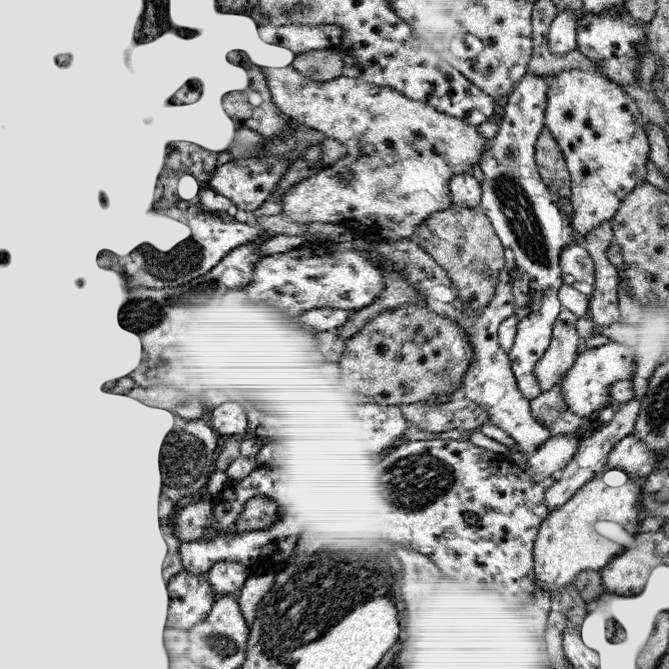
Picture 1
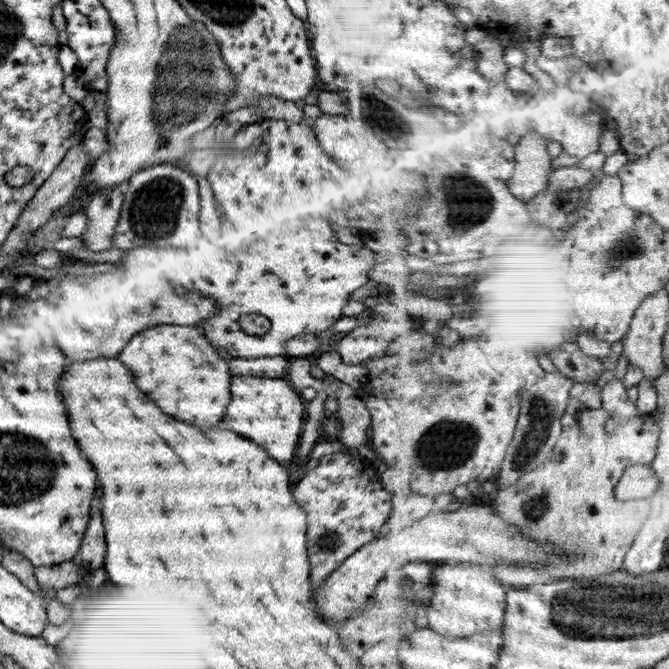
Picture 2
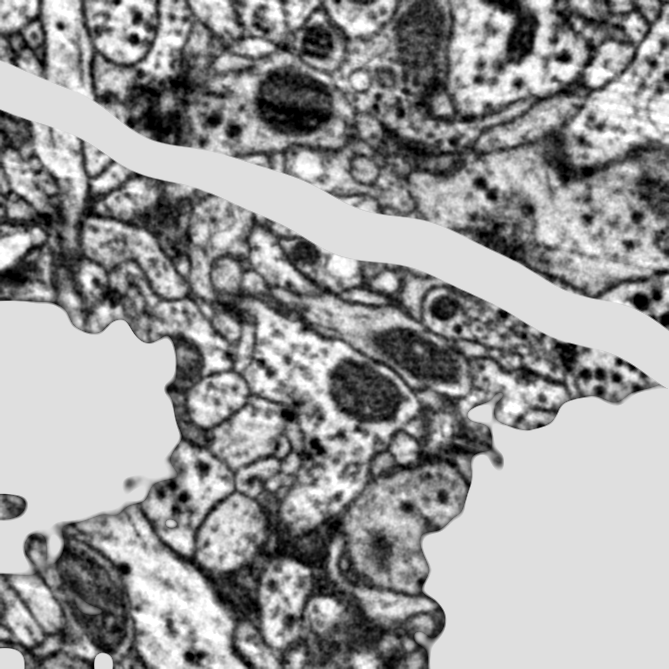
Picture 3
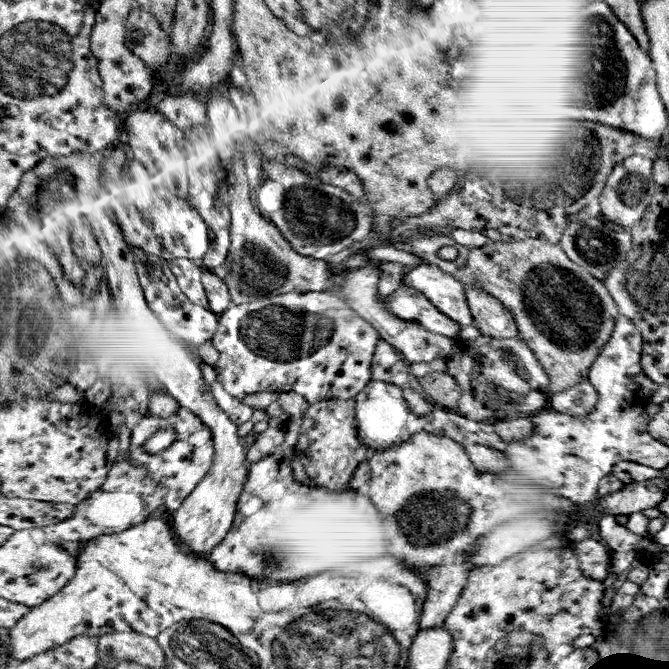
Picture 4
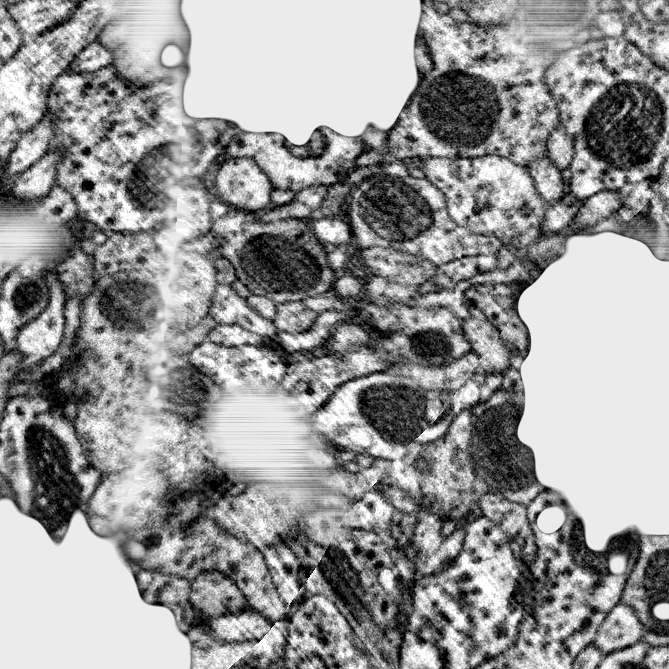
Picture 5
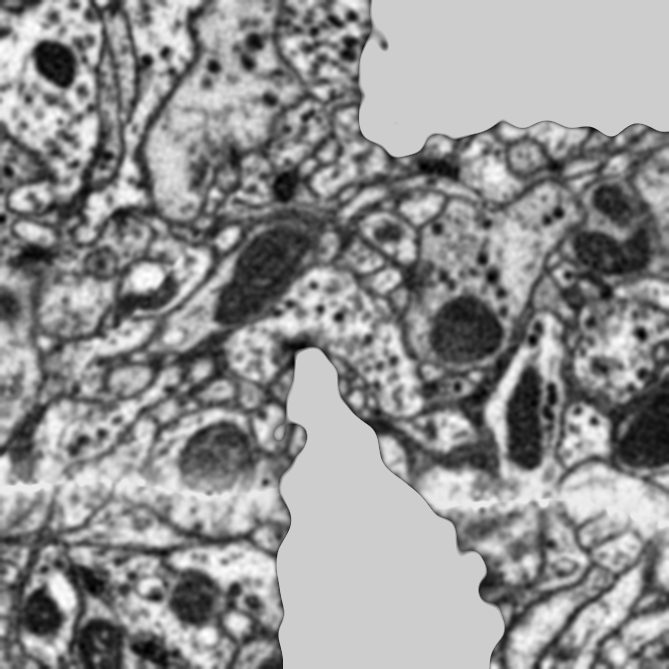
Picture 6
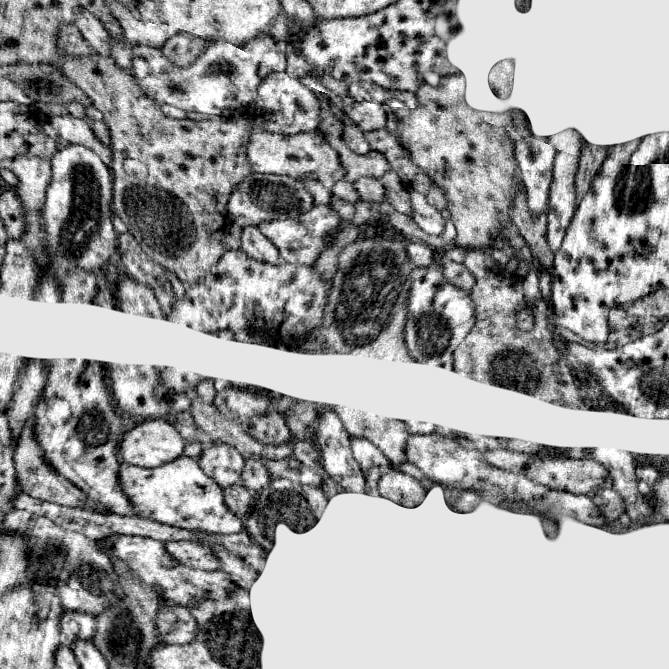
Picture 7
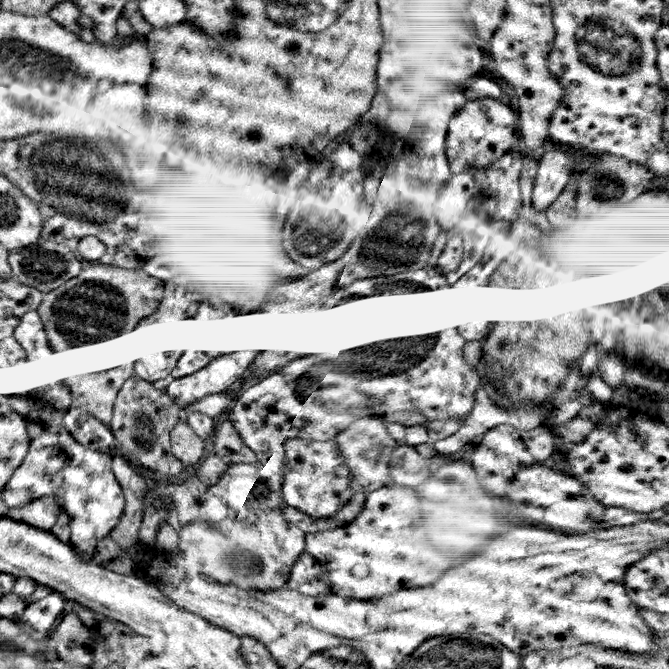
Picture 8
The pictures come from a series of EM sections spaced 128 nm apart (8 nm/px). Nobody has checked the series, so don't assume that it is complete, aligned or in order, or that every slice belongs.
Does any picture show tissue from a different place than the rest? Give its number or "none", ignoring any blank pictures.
2

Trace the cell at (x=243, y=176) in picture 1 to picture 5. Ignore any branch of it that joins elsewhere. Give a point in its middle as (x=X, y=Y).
(x=175, y=457)

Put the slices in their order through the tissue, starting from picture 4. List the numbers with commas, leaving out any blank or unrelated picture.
4, 8, 3, 6, 7, 5, 1

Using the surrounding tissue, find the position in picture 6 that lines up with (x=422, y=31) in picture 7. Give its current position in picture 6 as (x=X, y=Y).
(x=343, y=45)

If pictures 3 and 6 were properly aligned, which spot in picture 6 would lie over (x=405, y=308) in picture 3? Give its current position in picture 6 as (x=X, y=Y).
(x=245, y=221)

